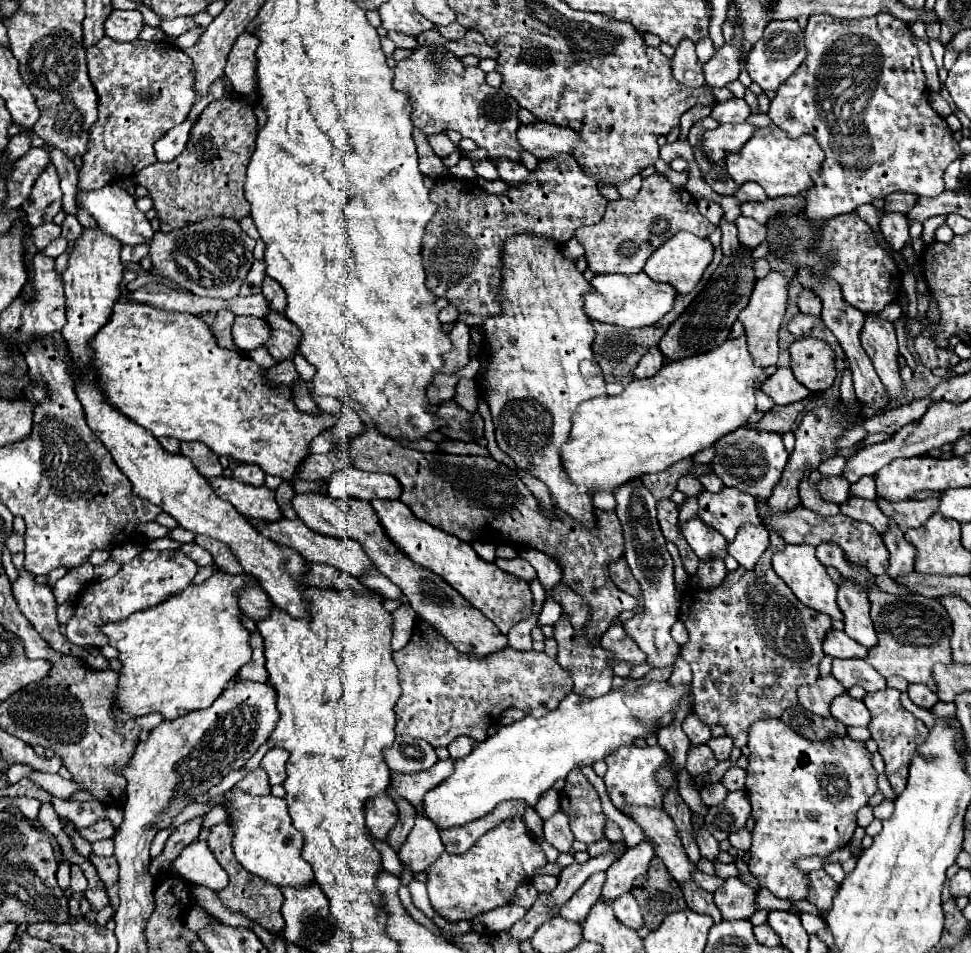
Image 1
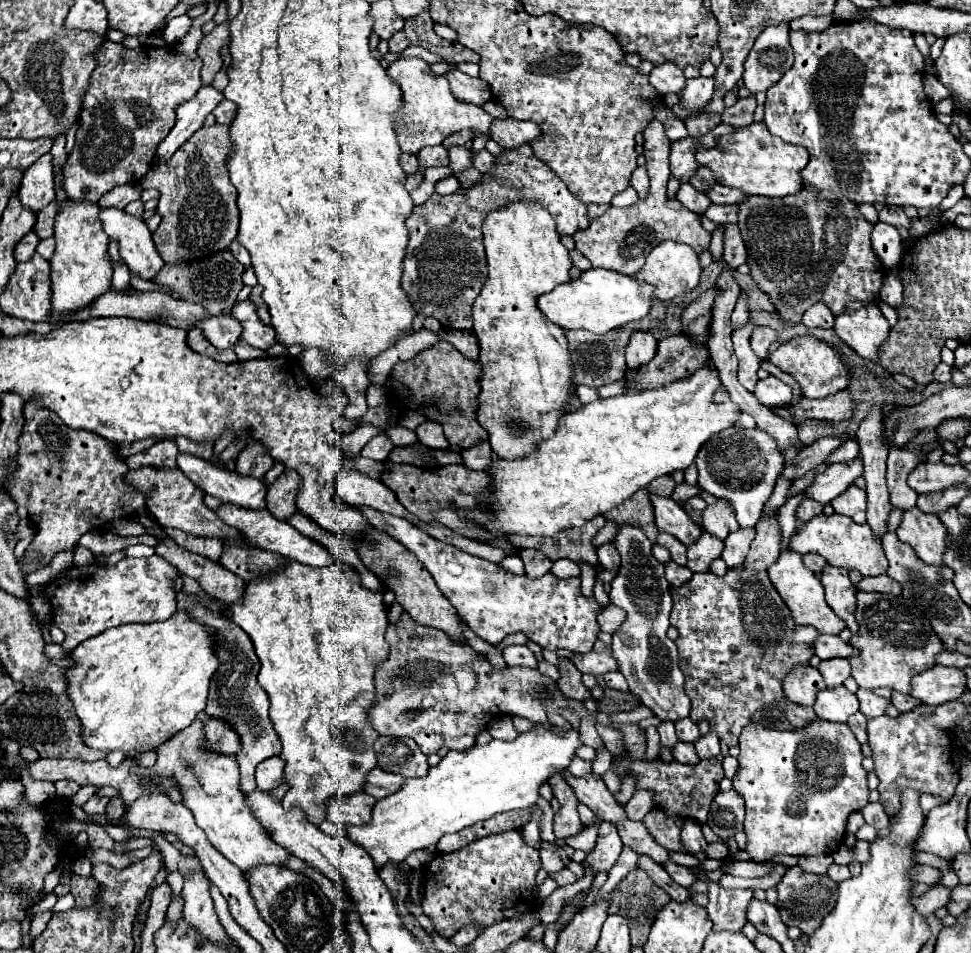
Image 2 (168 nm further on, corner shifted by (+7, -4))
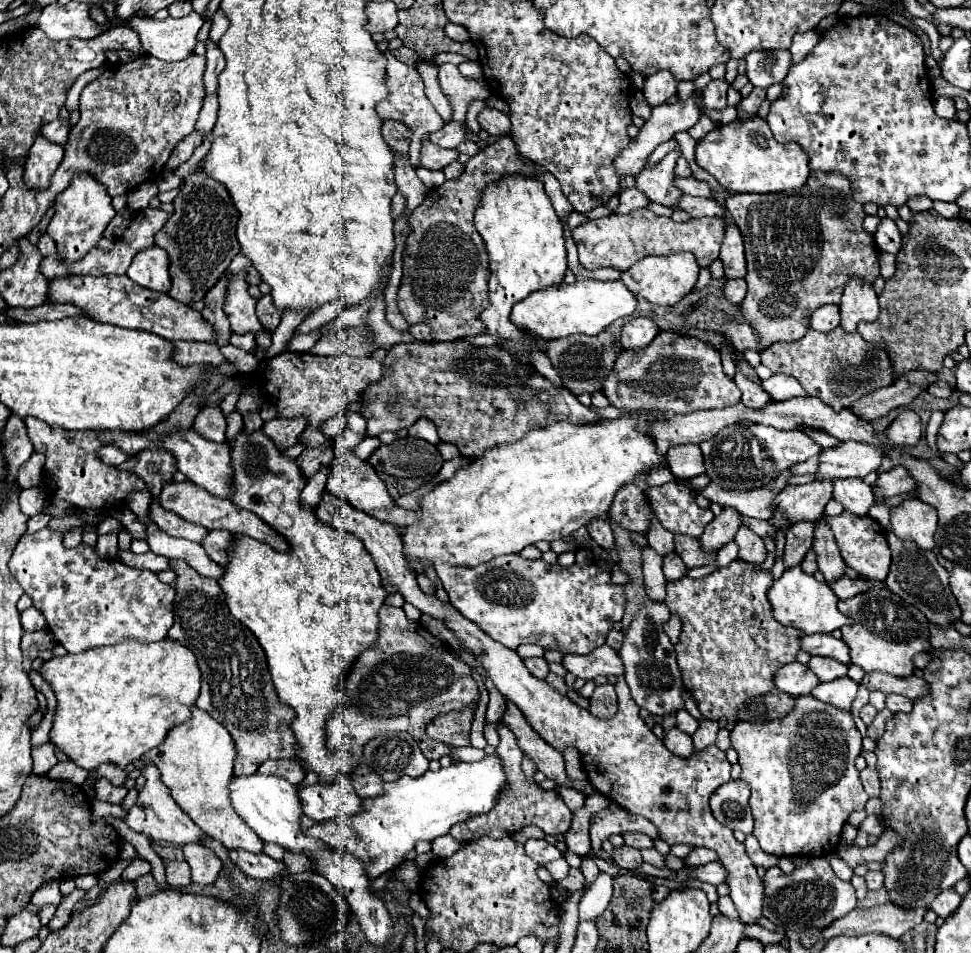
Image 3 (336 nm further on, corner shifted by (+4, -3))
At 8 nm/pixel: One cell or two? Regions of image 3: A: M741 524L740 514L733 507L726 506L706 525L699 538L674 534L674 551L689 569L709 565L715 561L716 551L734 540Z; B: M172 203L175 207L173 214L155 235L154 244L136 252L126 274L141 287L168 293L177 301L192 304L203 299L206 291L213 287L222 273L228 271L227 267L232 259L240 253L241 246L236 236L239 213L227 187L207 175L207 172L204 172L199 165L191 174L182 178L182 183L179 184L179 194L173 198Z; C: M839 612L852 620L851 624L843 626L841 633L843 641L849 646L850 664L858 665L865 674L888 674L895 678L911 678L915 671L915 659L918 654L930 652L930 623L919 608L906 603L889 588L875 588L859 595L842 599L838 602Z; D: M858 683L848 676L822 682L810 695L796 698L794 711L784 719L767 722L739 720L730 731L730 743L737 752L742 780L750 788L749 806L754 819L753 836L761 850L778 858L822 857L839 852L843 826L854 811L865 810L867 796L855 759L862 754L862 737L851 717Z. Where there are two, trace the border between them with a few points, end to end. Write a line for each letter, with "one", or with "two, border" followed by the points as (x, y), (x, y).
A: two, border (698, 538), (699, 547), (705, 553), (712, 553), (714, 555)
B: two, border (153, 244), (160, 246), (168, 255), (168, 274), (170, 279), (168, 292)
C: one
D: two, border (810, 695), (837, 709), (849, 712)

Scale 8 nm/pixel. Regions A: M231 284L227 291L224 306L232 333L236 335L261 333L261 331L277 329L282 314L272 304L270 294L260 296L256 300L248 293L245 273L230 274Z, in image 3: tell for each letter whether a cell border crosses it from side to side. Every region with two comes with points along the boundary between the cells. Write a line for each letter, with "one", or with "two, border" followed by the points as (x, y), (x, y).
A: two, border (256, 300), (254, 302), (255, 314), (266, 329)

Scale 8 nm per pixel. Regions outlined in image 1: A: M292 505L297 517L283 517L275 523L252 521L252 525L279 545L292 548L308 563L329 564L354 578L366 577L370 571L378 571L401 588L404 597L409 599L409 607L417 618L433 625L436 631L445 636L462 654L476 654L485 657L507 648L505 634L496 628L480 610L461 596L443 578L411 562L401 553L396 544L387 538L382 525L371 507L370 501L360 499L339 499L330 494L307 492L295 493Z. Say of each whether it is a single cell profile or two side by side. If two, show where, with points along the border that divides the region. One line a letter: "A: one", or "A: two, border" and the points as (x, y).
A: two, border (297, 517), (318, 533), (355, 539), (362, 546), (375, 569)

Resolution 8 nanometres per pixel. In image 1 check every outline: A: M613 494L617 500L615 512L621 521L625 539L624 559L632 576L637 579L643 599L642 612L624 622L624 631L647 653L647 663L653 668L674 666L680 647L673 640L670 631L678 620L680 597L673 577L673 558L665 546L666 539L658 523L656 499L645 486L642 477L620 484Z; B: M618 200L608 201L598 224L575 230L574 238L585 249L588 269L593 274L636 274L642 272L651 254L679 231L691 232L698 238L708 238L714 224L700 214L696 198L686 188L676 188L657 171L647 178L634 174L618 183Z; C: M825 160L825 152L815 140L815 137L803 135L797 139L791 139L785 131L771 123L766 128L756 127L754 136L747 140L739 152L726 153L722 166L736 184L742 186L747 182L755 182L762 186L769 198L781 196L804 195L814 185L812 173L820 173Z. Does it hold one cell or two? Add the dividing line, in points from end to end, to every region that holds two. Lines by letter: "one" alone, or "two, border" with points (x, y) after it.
A: one
B: two, border (642, 179), (640, 187), (632, 197), (620, 197)
C: one

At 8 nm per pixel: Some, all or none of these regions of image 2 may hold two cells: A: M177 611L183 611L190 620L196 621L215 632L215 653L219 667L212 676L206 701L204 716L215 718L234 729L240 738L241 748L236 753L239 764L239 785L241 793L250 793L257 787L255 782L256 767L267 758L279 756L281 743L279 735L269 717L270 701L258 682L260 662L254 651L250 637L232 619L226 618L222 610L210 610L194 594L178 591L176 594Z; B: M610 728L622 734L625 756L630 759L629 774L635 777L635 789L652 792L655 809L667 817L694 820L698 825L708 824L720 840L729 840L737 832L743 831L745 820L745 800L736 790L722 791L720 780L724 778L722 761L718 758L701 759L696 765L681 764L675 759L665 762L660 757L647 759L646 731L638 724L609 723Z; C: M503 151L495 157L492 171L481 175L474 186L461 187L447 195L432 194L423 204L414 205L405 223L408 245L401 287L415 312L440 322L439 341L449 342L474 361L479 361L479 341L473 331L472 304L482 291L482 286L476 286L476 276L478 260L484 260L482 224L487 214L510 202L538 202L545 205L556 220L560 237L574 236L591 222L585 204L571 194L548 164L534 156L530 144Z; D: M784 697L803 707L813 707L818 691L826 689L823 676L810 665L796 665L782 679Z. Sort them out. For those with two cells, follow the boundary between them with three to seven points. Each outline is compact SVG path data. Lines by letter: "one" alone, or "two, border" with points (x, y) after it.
A: one
B: two, border (720, 790), (711, 800), (706, 817), (707, 823)
C: two, border (441, 327), (457, 329), (472, 329)
D: one

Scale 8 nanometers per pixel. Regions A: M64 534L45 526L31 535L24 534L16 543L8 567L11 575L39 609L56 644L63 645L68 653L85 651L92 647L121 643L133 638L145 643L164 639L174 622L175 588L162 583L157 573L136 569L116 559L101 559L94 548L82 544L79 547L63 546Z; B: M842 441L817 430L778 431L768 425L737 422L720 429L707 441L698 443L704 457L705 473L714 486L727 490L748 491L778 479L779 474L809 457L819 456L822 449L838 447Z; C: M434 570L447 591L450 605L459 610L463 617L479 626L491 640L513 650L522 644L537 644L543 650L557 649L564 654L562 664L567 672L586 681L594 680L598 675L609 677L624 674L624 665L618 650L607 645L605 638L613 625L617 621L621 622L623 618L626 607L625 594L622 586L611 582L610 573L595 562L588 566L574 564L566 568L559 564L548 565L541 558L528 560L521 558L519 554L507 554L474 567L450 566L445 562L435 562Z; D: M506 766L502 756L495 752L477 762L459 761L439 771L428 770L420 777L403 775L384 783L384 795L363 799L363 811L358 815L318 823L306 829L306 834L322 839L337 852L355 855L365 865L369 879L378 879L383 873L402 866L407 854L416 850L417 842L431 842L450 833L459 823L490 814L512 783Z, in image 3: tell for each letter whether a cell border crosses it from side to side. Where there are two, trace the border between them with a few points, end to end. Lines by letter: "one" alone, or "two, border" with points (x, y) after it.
A: one
B: two, border (804, 429), (812, 438), (822, 448)
C: two, border (605, 643), (586, 654), (564, 654)
D: one

